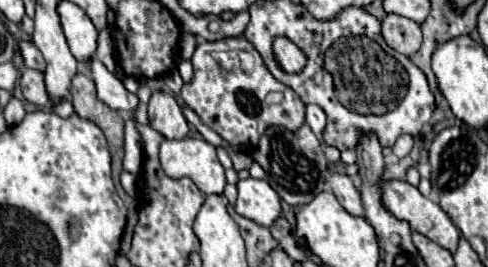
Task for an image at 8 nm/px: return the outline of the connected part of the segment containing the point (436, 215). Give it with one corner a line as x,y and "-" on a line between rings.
399,179
379,181
379,187
381,187
381,203
391,215
395,215
399,221
407,221
413,231
417,231
417,233
425,235
427,239
439,243
441,247
445,247
449,251
455,251
457,241
459,241
459,229
455,229
453,221
447,217
447,213
437,203
425,199
419,193
419,189
409,185
407,181
399,181

